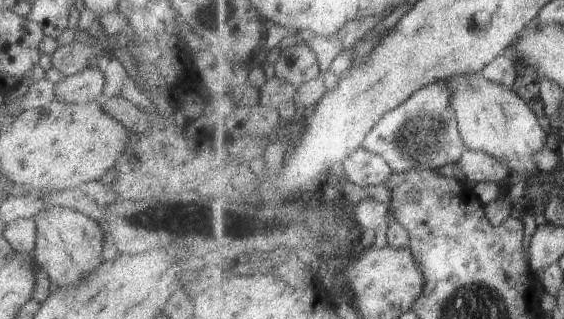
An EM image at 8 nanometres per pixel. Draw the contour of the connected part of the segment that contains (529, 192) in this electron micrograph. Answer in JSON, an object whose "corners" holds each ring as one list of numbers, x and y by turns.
{"corners":[[483,73,454,75,443,83,453,89,453,109,458,115,467,147,494,155,509,167,511,173,525,176,519,184,522,188,524,206,540,204,543,208,546,192,542,183,540,188,539,175,542,171,535,155,546,148,548,133,543,129,535,111,519,93,487,79]]}

